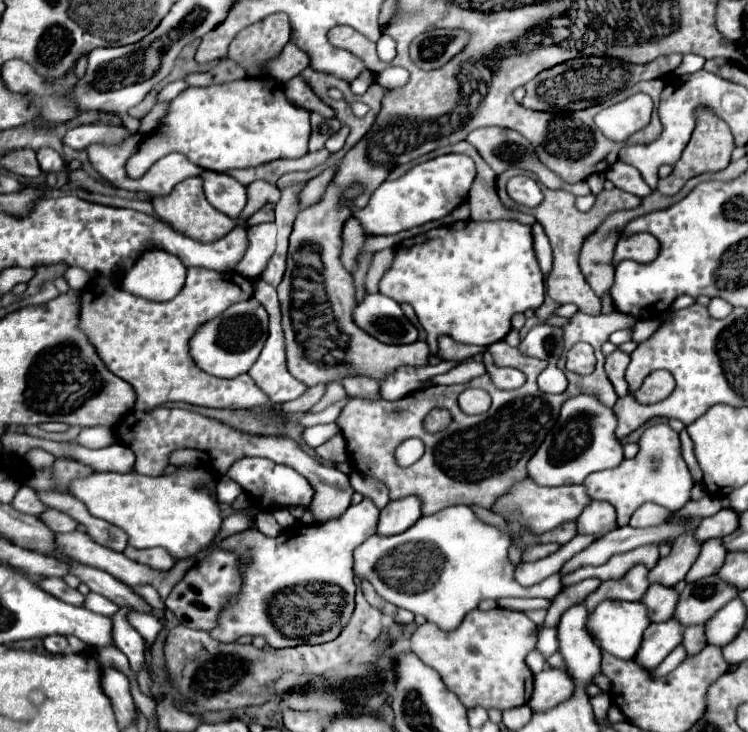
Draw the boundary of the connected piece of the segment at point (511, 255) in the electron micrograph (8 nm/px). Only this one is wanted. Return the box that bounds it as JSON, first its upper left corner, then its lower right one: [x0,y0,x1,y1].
[378,220,544,354]

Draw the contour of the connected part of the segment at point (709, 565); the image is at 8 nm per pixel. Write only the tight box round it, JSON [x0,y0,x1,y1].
[686,538,726,584]

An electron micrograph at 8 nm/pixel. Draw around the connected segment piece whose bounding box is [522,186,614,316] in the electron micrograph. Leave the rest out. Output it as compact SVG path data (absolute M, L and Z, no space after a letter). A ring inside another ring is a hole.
M542 186L542 194L544 194L544 200L538 206L534 206L534 208L526 206L526 208L522 208L522 212L530 212L532 216L536 216L536 220L544 226L546 236L550 238L554 266L546 278L546 292L558 304L576 304L578 310L584 314L592 314L592 316L600 314L600 298L592 292L592 288L588 286L588 282L584 280L582 272L578 268L578 252L580 252L580 246L586 240L586 236L592 234L602 224L602 220L608 214L612 214L614 210L602 210L602 214L584 214L574 208L574 194L570 194L570 192L548 190Z

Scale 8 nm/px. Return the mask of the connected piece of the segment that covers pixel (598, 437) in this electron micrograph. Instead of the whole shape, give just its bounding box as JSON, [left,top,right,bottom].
[528,394,622,486]

